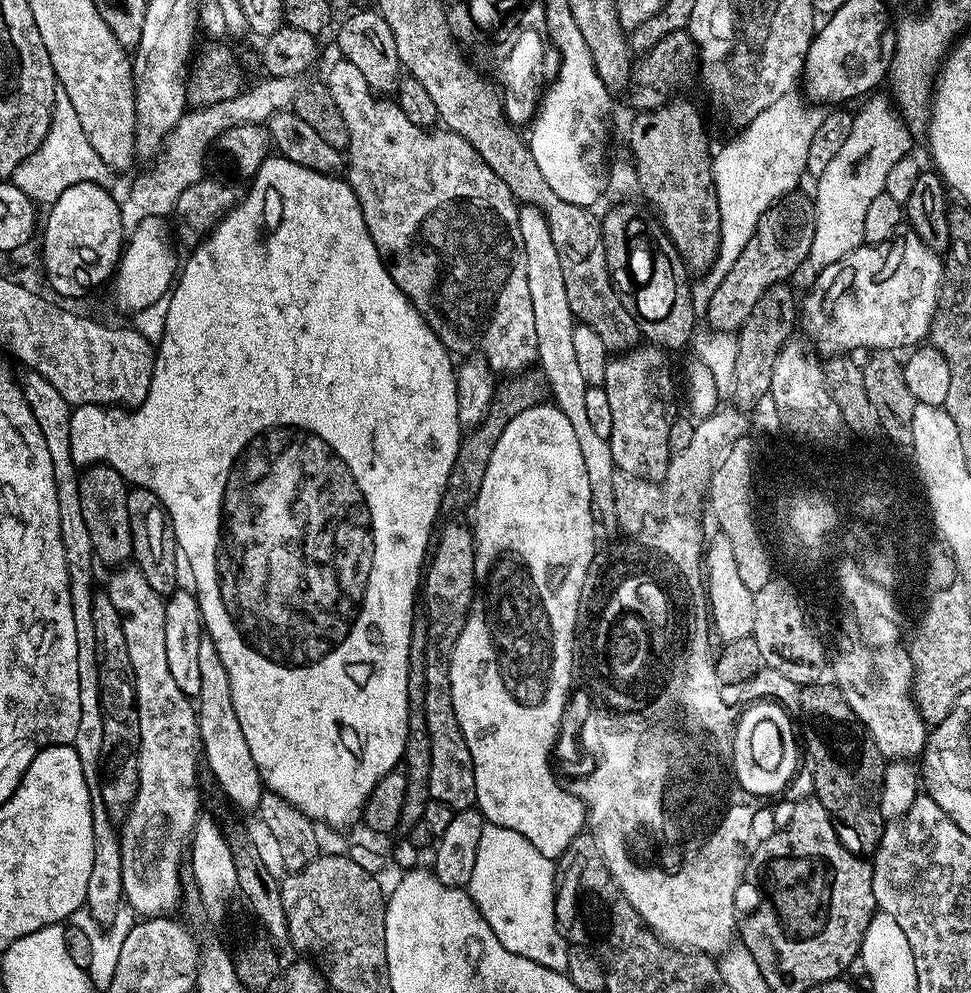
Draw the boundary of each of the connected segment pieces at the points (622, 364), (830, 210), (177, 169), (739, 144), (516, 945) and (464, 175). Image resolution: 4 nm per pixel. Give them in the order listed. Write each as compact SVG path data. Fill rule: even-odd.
M647 342L629 348L627 352L613 355L606 366L606 378L603 382L610 410L614 410L614 430L610 430L608 444L613 462L625 477L638 480L663 481L668 472L668 462L672 459L670 448L670 428L678 416L676 411L676 384L672 381L672 368L668 365L669 353L663 348Z
M869 95L859 105L860 113L857 111L853 115L850 134L846 134L842 150L838 150L830 166L815 177L816 225L807 260L818 270L838 262L864 244L862 226L866 223L866 209L878 194L884 192L886 177L894 162L913 151L914 134L908 129L904 117L887 95L880 95Z
M268 76L261 84L245 87L234 98L226 102L211 104L205 108L192 108L185 111L184 116L169 133L162 147L155 153L152 165L137 178L128 192L128 197L120 204L120 217L125 229L131 230L147 216L173 215L176 199L188 186L194 185L206 176L204 159L209 159L210 149L216 139L226 130L243 124L264 124L272 115L284 109L291 109L298 84L293 78Z
M790 91L778 98L776 102L762 110L758 118L754 118L743 129L741 136L736 136L724 149L712 157L712 181L716 187L718 210L724 208L724 224L752 224L758 226L758 218L766 214L766 210L775 200L781 200L789 192L797 191L800 175L805 175L808 167L808 151L810 138L814 138L814 130L823 122L825 113L813 106L803 95L796 96Z
M485 823L482 838L478 838L478 858L474 858L474 874L470 874L466 891L496 937L511 952L522 954L522 958L530 958L555 972L567 973L567 952L570 944L556 922L556 866L553 860L546 858L546 854L538 854L538 850L534 850L534 846L530 846L530 842L522 838L522 834L497 824Z
M343 58L337 61L329 70L326 83L348 131L346 179L362 206L366 230L370 230L370 238L374 238L374 246L384 259L390 278L394 278L402 294L406 294L406 298L423 314L424 321L432 327L434 334L444 343L449 353L479 354L497 374L520 374L531 369L538 360L538 333L534 330L534 306L530 303L530 274L526 274L526 246L522 246L522 230L518 226L520 208L516 197L508 189L506 182L502 182L502 178L498 178L498 174L494 174L494 170L486 166L478 150L474 150L474 146L470 146L466 138L447 130L419 128L410 122L395 99L381 98L372 91L366 78L362 78L358 66L354 66L354 62Z

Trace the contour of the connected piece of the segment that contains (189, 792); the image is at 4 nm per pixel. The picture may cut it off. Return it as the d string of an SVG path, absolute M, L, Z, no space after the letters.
M120 566L108 580L106 591L110 602L114 602L114 610L118 610L122 622L122 634L126 634L126 651L130 654L130 666L134 666L134 686L136 687L136 709L138 710L138 722L140 723L140 753L138 754L138 790L132 799L132 805L128 808L128 815L124 817L118 828L120 838L120 857L122 858L122 886L124 887L123 899L127 907L140 918L155 918L171 913L171 908L180 900L180 863L186 860L186 853L189 851L189 843L195 830L200 811L200 792L196 789L196 779L202 772L202 749L200 746L200 727L196 721L196 709L193 701L178 688L174 682L173 675L169 671L169 663L166 660L166 610L165 597L150 590L150 582L142 574L142 570L135 566Z

